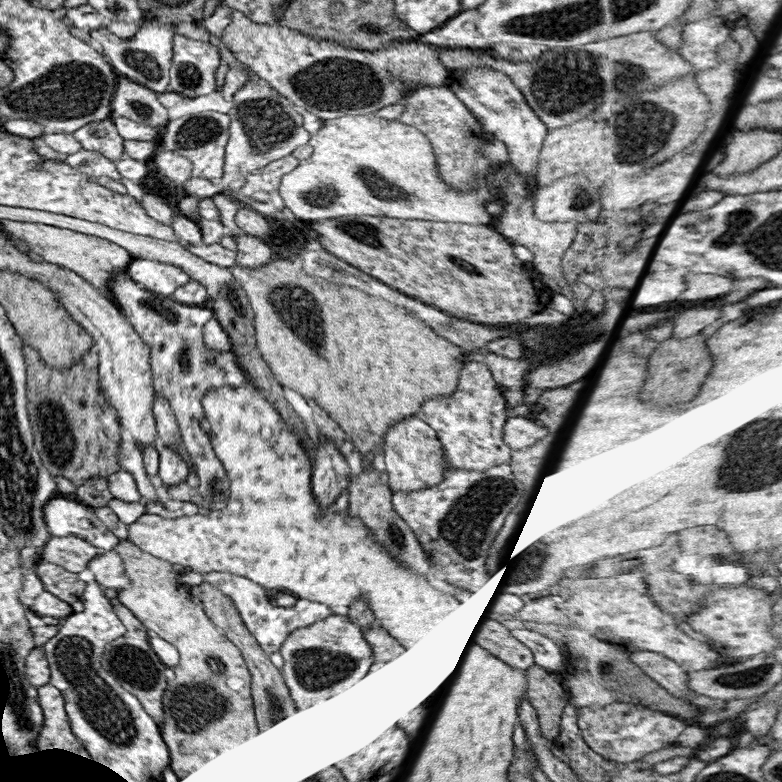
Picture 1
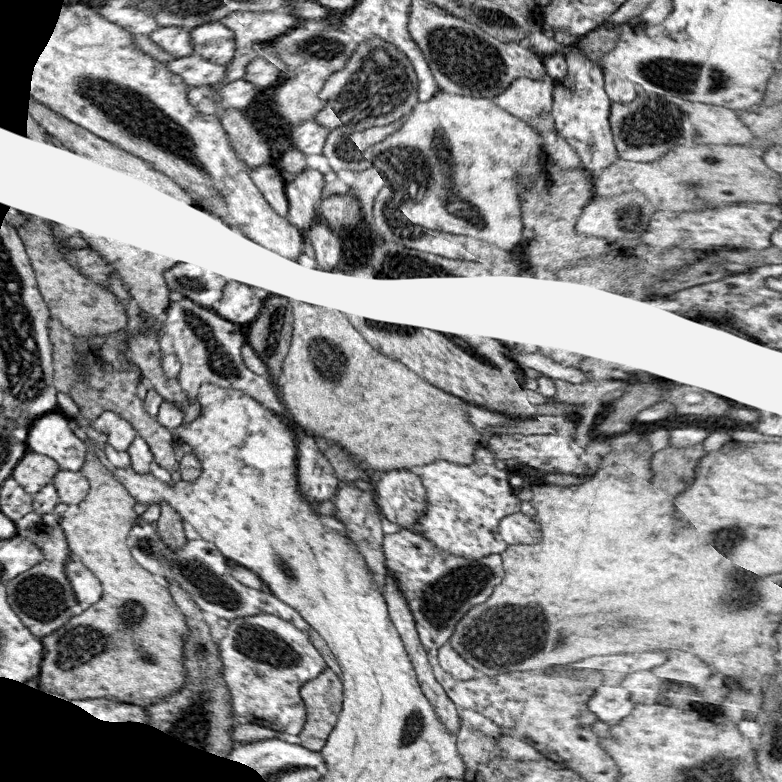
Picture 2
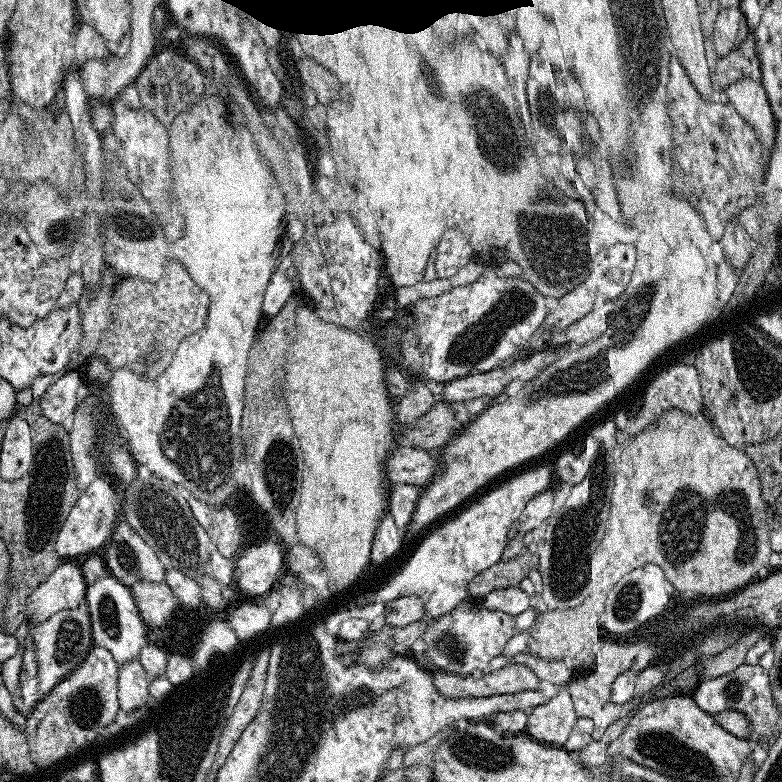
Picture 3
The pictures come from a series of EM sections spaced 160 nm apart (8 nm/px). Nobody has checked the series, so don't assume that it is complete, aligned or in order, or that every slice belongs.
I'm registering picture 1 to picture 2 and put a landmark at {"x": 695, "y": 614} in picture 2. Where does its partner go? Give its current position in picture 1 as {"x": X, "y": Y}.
{"x": 713, "y": 488}

